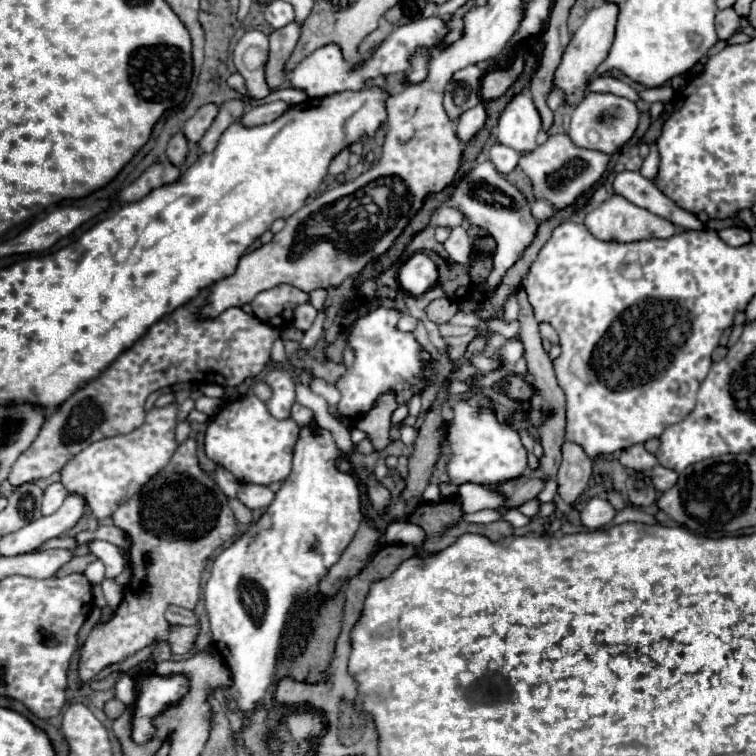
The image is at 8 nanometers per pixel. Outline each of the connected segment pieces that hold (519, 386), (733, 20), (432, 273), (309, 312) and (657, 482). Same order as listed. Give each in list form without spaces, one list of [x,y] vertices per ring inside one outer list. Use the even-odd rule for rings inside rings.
[[[512,376],[506,380],[506,388],[508,388],[508,396],[522,402],[522,400],[530,400],[532,396],[532,386],[528,382],[522,380],[522,376]]]
[[[726,8],[716,14],[716,32],[720,40],[728,40],[738,26],[740,26],[740,16],[734,12],[734,8]]]
[[[410,258],[402,268],[398,282],[412,296],[422,296],[438,284],[438,268],[430,258]]]
[[[302,304],[294,310],[294,326],[302,332],[306,332],[316,320],[316,308],[312,304]]]
[[[654,466],[652,468],[652,484],[656,490],[660,492],[666,492],[670,490],[678,480],[678,474],[670,468],[664,468],[664,466]]]

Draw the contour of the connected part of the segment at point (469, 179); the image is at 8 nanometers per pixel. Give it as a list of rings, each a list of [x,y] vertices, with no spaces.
[[[492,162],[476,164],[460,180],[460,186],[456,186],[456,192],[454,192],[452,198],[456,200],[458,210],[468,218],[468,222],[474,224],[474,226],[484,228],[498,244],[494,268],[492,268],[492,272],[490,272],[490,276],[486,280],[486,286],[492,290],[492,288],[498,286],[504,272],[512,264],[516,264],[520,260],[520,256],[524,254],[524,250],[534,242],[540,222],[532,216],[530,202],[524,198],[524,194],[516,186],[504,182],[504,178],[496,172]]]

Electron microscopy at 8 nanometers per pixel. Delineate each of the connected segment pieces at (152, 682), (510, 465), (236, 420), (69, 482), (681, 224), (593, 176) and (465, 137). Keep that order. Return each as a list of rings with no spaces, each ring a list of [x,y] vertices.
[[[138,674],[134,678],[136,700],[132,710],[132,740],[136,744],[148,744],[156,738],[158,726],[154,718],[180,704],[190,688],[190,680],[182,674]]]
[[[460,402],[454,406],[454,420],[446,426],[446,440],[444,446],[450,452],[448,462],[448,476],[452,484],[464,484],[464,482],[506,482],[508,478],[516,478],[526,472],[528,460],[526,450],[520,442],[518,428],[530,428],[532,436],[538,440],[538,430],[532,426],[532,422],[526,422],[522,414],[514,414],[514,424],[504,424],[496,418],[496,412],[492,406],[472,408],[466,402]]]
[[[254,394],[226,404],[206,428],[206,456],[230,470],[240,482],[272,484],[290,474],[292,454],[298,438],[298,424],[292,418],[274,420],[266,404]]]
[[[168,404],[164,408],[152,408],[146,414],[144,424],[134,432],[104,438],[90,444],[62,468],[62,484],[70,492],[84,496],[86,506],[96,520],[110,518],[118,508],[118,504],[122,504],[122,496],[130,494],[132,482],[140,482],[140,486],[144,486],[170,462],[172,454],[178,448],[174,440],[176,412],[178,412],[176,404]]]
[[[620,172],[614,180],[614,192],[630,200],[632,204],[646,208],[654,212],[656,216],[662,216],[670,220],[674,226],[682,230],[706,230],[706,226],[698,220],[696,214],[686,212],[684,208],[676,206],[668,196],[664,196],[652,180],[644,178],[640,172]]]
[[[566,134],[550,136],[542,146],[532,150],[528,156],[520,158],[520,168],[530,176],[534,200],[548,200],[554,210],[564,210],[574,206],[580,196],[584,196],[606,172],[608,156],[596,150],[578,148]]]
[[[482,104],[466,110],[458,118],[458,124],[456,124],[456,136],[458,136],[458,140],[468,144],[482,130],[484,124],[486,124],[486,110],[484,110]]]

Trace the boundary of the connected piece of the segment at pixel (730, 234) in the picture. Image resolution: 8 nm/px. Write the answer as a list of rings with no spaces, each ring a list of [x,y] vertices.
[[[724,228],[718,232],[718,236],[728,244],[728,246],[742,246],[750,242],[750,232],[744,228]]]

